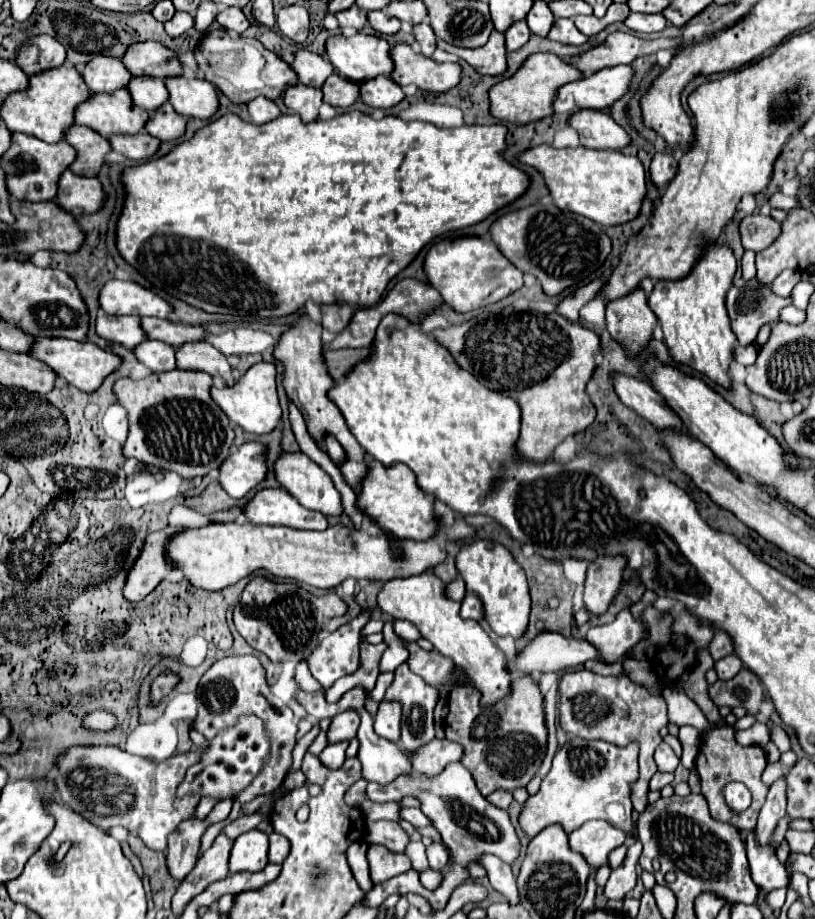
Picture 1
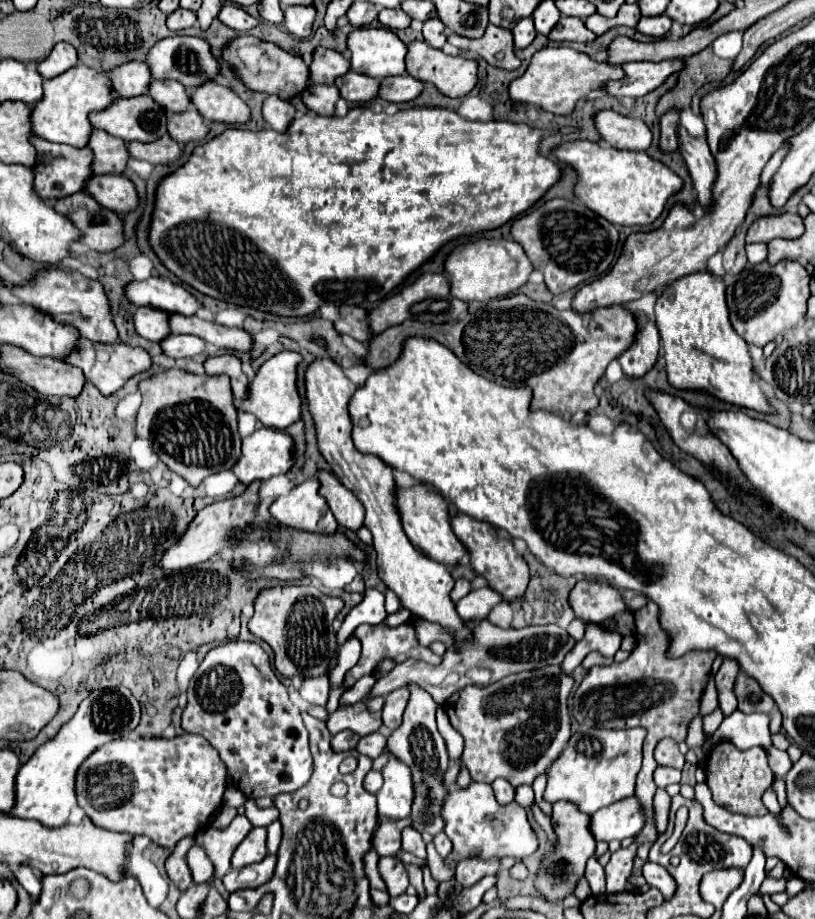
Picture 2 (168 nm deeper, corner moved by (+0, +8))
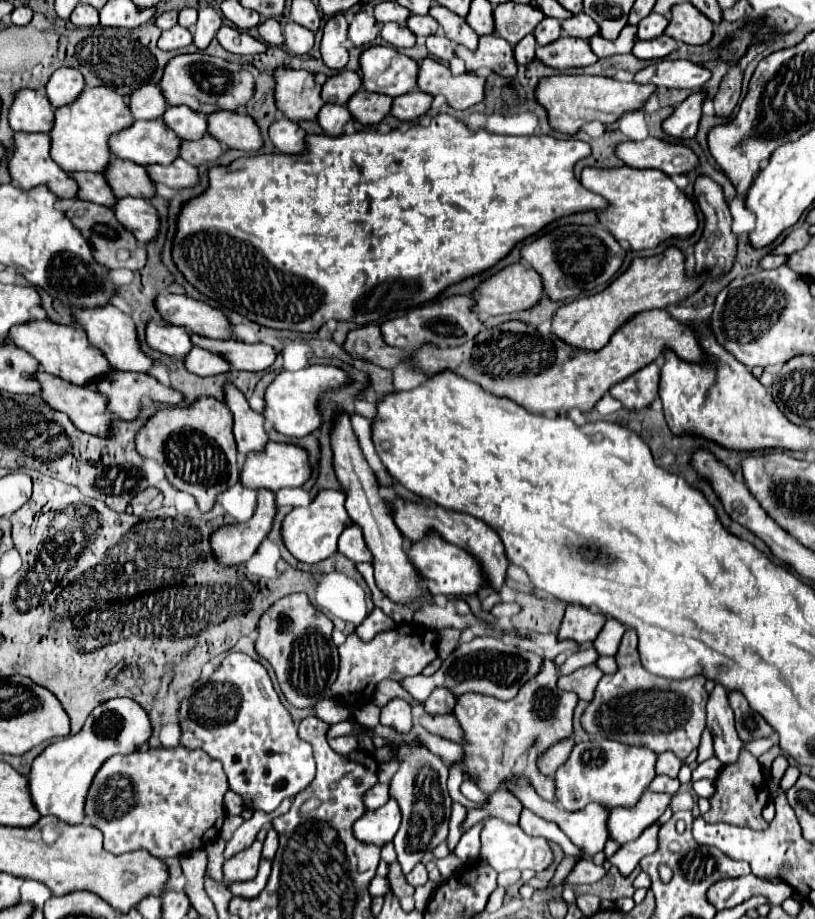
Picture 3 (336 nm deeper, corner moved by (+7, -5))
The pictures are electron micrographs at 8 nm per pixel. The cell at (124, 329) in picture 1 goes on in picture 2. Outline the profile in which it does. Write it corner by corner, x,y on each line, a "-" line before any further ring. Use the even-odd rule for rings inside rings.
138,307
132,313
134,329
140,337
148,341
162,341
166,335
170,335
168,329
168,313
152,307

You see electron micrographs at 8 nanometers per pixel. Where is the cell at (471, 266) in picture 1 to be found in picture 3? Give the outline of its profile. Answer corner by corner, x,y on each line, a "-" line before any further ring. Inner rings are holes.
523,264
507,266
505,270
497,272
495,276
481,282
475,298
475,312
481,316
497,316
497,314
511,314
519,310
529,310
543,298
543,282
541,276

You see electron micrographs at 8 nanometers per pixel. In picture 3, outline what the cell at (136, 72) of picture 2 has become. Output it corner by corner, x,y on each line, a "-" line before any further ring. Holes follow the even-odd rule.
145,84
131,94
129,108
137,120
155,120
165,114
167,102
165,102
159,86

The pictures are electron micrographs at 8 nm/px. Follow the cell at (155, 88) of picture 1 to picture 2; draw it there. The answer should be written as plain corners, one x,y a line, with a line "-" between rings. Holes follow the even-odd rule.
152,81
148,85
148,95
166,111
184,111
190,107
186,89
176,81

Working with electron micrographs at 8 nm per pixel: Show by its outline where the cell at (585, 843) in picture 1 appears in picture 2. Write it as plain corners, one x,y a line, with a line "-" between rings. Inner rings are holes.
636,797
622,799
590,815
590,829
596,841
622,841
626,837
634,837
638,835
642,825
644,817
640,813

